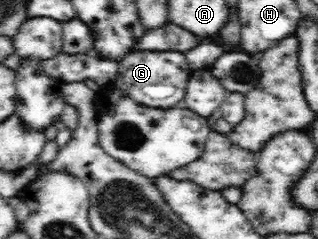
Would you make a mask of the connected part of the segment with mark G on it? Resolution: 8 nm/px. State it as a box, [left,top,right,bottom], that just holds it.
[112,51,192,107]

